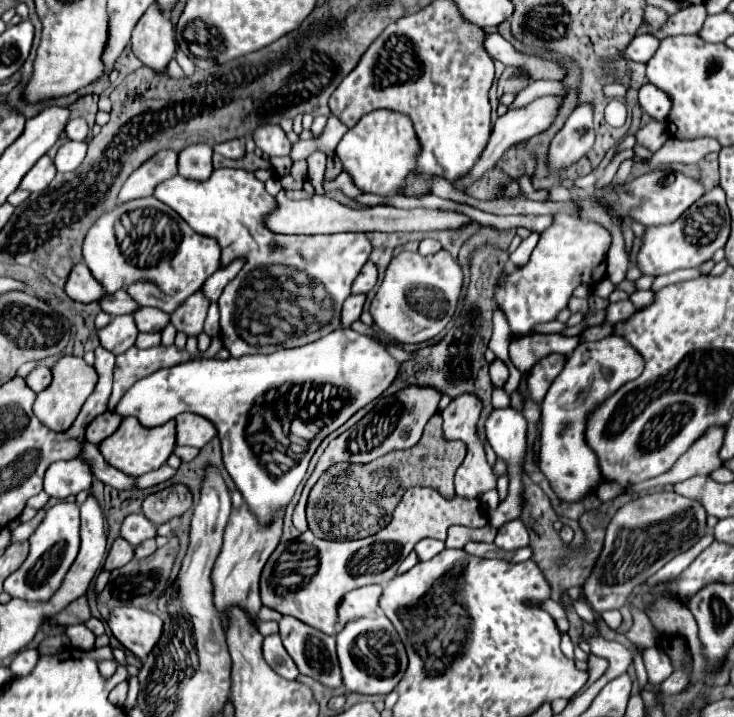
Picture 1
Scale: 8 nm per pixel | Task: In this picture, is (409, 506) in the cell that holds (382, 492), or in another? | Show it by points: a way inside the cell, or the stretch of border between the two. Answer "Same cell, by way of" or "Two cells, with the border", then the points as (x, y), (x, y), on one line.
Two cells, with the border (376, 534), (390, 523), (396, 506), (400, 503), (404, 492), (408, 488), (416, 486), (430, 487), (438, 490), (444, 498), (448, 498)

